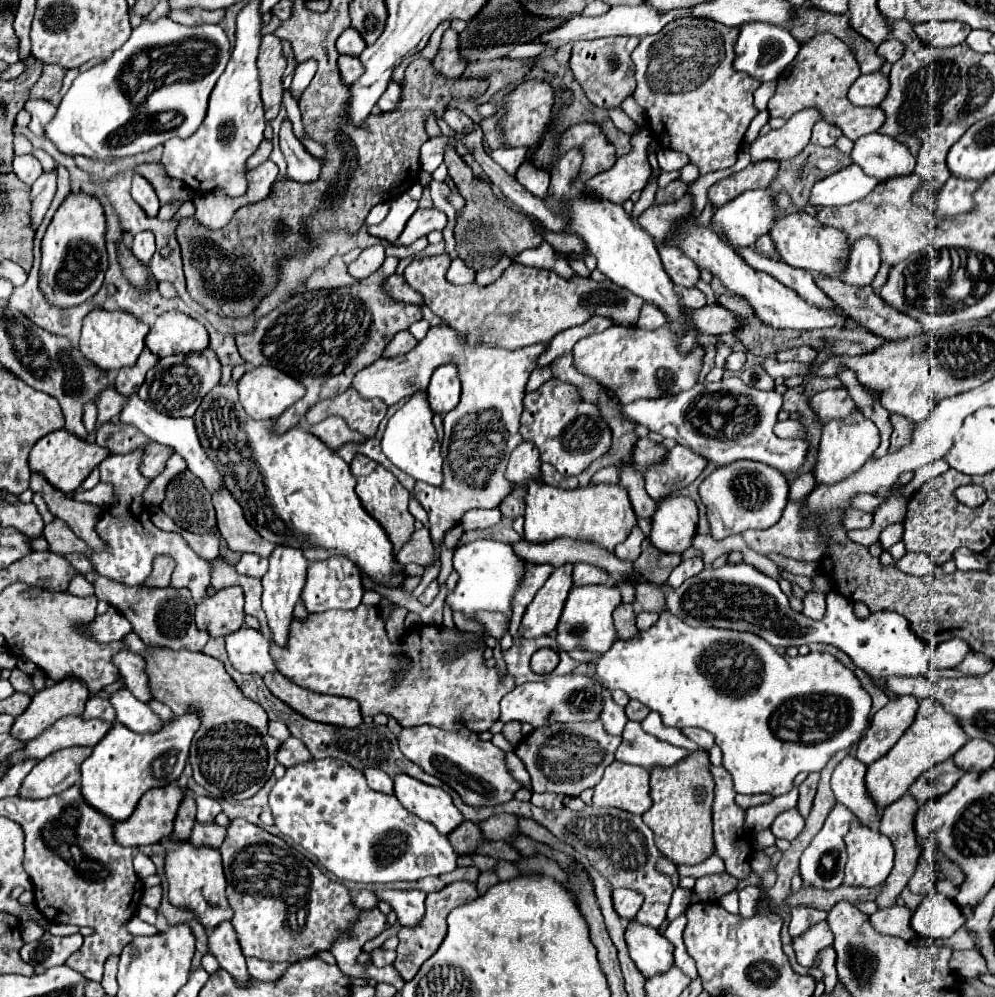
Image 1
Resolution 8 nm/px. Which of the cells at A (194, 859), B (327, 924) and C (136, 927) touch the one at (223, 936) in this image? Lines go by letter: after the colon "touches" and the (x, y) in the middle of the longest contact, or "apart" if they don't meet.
A: touches (218, 923)
B: touches (237, 939)
C: apart

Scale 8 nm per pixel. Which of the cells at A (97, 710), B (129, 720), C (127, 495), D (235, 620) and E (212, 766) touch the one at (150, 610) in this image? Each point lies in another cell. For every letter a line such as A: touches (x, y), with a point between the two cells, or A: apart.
A: apart
B: apart
C: touches (109, 576)
D: touches (196, 622)
E: touches (174, 648)

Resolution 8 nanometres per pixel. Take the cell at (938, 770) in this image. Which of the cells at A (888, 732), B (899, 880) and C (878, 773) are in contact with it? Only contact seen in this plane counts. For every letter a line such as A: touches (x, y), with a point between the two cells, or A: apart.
A: apart
B: touches (914, 798)
C: touches (927, 770)

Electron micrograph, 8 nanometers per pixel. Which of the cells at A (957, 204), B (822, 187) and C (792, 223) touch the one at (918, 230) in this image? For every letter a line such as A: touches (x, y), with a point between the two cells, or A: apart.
A: touches (933, 212)
B: touches (852, 201)
C: touches (834, 228)

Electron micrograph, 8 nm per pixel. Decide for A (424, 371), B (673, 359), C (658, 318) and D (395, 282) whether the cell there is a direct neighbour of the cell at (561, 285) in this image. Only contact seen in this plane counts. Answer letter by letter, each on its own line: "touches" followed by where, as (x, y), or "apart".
A: touches (488, 345)
B: touches (624, 325)
C: touches (638, 313)
D: touches (413, 289)

